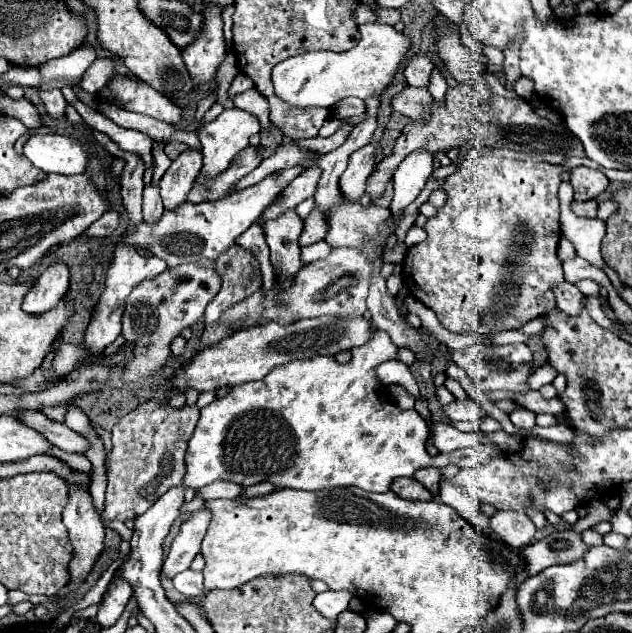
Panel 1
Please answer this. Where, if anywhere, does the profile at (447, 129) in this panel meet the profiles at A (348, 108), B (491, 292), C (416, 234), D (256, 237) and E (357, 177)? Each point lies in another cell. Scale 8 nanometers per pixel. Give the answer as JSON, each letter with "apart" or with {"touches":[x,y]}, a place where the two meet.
{"A":"apart","B":{"touches":[517,151]},"C":"apart","D":"apart","E":{"touches":[365,181]}}

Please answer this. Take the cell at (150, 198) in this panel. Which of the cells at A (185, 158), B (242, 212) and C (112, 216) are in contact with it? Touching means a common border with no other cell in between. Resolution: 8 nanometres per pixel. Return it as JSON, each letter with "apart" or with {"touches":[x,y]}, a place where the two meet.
{"A":{"touches":[161,198]},"B":{"touches":[155,222]},"C":"apart"}

